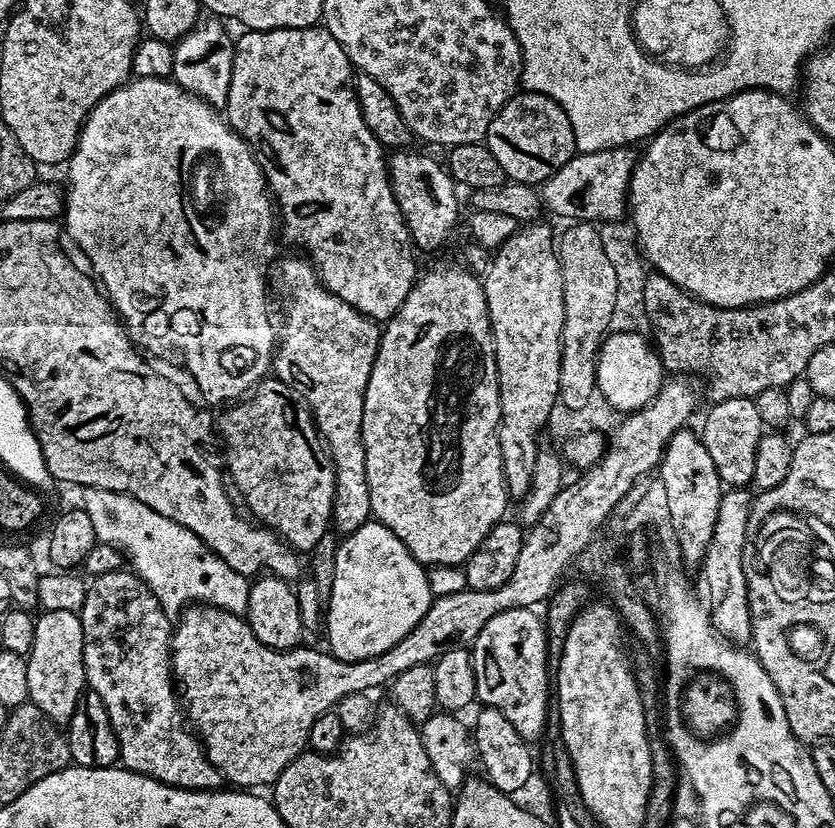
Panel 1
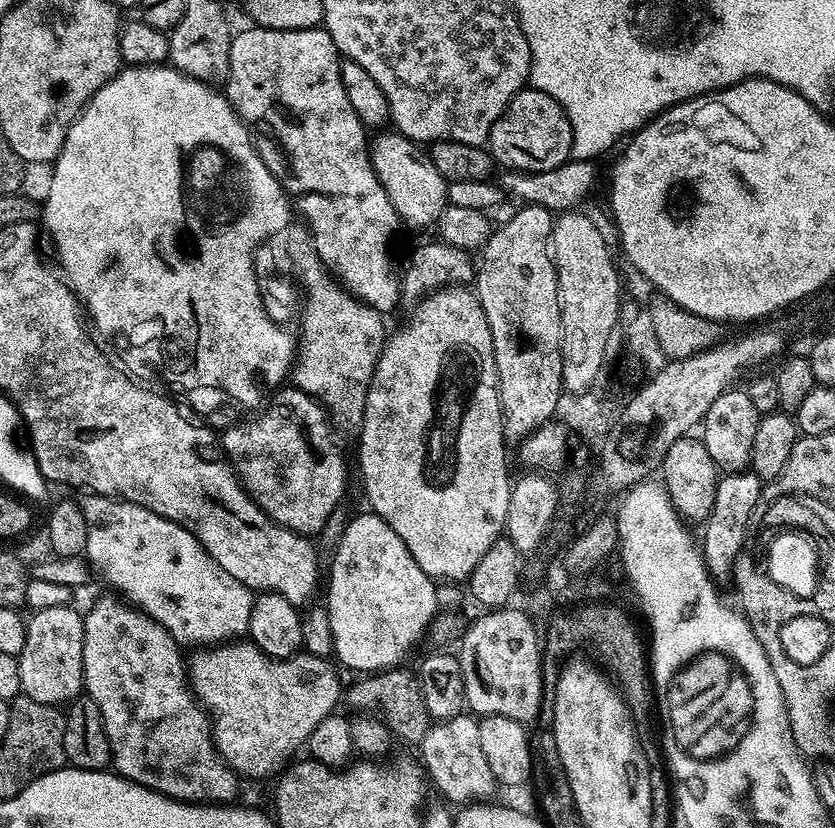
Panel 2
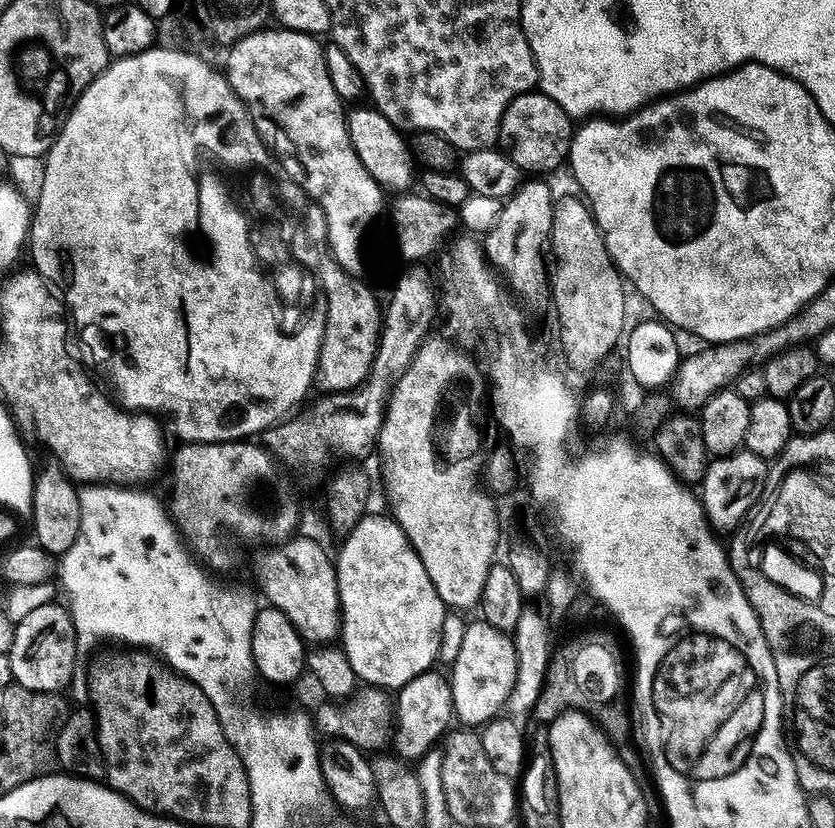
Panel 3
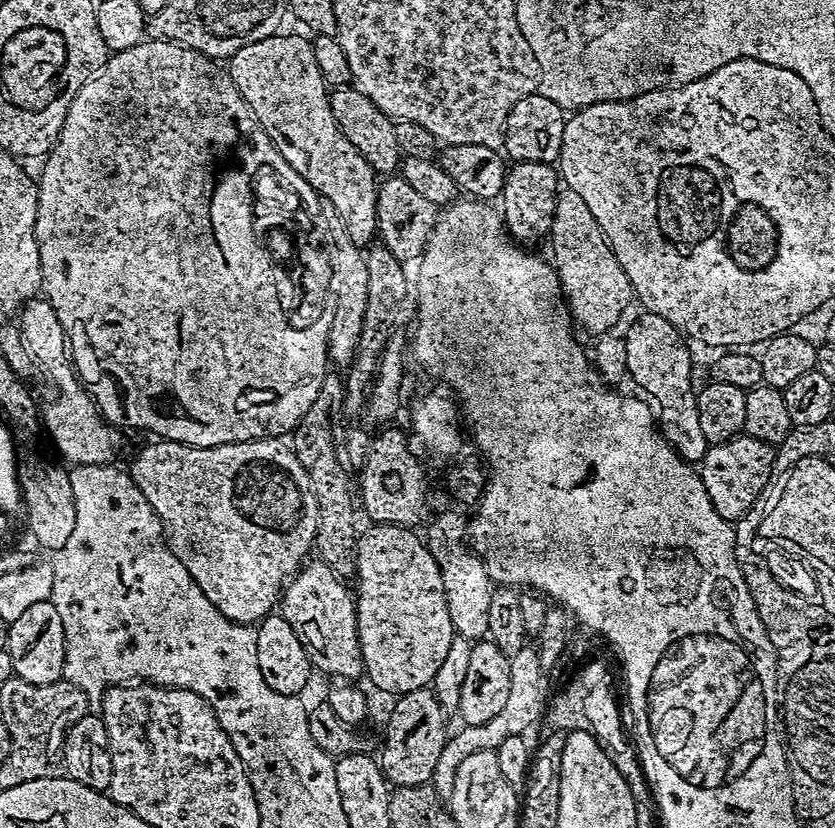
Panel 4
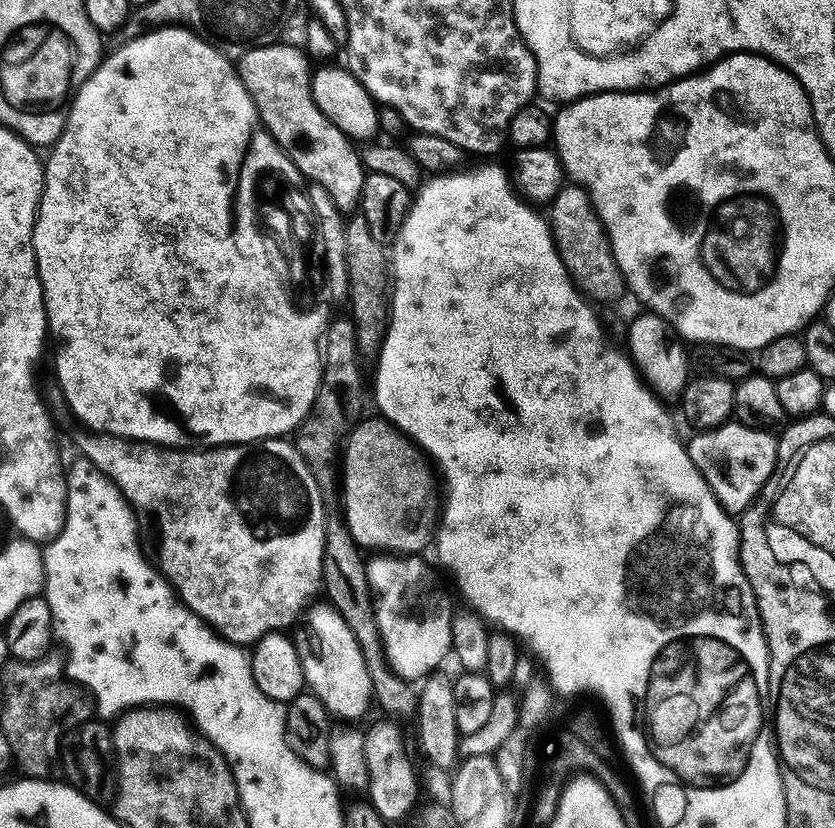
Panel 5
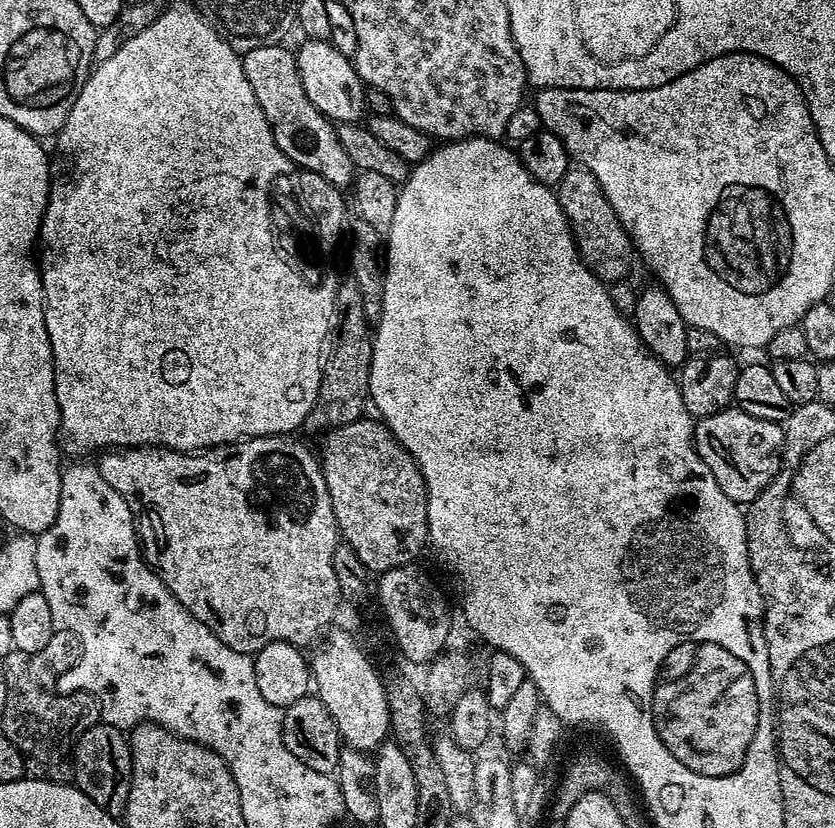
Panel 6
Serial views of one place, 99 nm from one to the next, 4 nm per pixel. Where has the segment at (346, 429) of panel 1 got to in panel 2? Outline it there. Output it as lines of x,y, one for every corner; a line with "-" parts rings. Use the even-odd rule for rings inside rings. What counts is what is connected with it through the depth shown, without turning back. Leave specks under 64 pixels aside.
312,260
304,264
304,268
312,268
312,276
308,276
312,292
306,296
312,304
306,300
302,304
304,329
300,336
298,332
298,363
290,373
290,380
335,415
337,412
348,420
359,421
364,415
364,400
368,396
376,364
386,347
384,328
380,325
382,316
340,284
328,288
328,278
333,273
324,276
320,265
312,264
-
320,284
324,284
324,288
320,288
-
320,316
324,316
324,320
320,320

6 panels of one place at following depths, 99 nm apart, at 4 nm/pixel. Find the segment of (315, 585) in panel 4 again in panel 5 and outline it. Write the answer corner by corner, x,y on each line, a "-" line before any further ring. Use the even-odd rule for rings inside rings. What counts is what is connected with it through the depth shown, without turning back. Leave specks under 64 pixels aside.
324,602
324,604
316,604
313,603
311,607
307,609
306,612
306,620
308,616
308,625
305,626
304,629
301,630
300,633
295,633
294,639
300,649
300,661
302,662
302,670
304,671
304,683
310,689
312,695
317,696
324,703
325,708
328,709
329,713
333,717
342,716
341,719
347,721
355,721
356,717
364,716
368,712
368,703
371,705
373,703
373,692
371,688
371,680
370,673
366,668
366,659
364,659
362,650
358,644
358,639
354,636
354,632
350,630
350,626
346,624
346,619
339,613
339,611
335,608
335,606
331,602

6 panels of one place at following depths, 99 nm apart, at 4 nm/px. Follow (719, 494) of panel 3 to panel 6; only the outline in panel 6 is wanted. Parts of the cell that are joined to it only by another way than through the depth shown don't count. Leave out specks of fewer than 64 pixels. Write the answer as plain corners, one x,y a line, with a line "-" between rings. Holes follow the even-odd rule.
735,406
724,408
718,414
701,416
694,424
694,443
696,453
710,466
710,474
714,474
714,482
722,486
722,494
741,506
751,505
762,494
762,490
777,479
779,468
782,468
784,451
784,429
777,421
754,418

